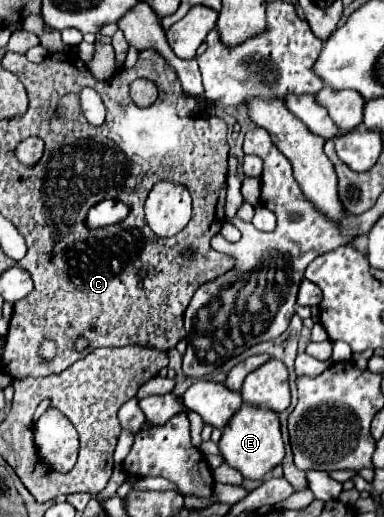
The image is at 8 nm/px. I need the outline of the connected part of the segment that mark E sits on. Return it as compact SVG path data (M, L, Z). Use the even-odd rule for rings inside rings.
M244 403L240 411L228 421L228 425L222 431L218 447L224 457L224 463L238 469L244 475L244 479L252 481L264 481L266 473L270 473L276 465L280 465L286 453L278 415L268 407L254 407L248 403Z

